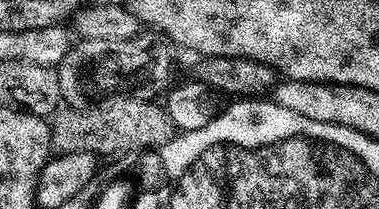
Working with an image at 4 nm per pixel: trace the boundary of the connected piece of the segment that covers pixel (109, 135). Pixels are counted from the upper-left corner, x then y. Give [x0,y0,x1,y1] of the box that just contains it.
[50,99,177,158]

